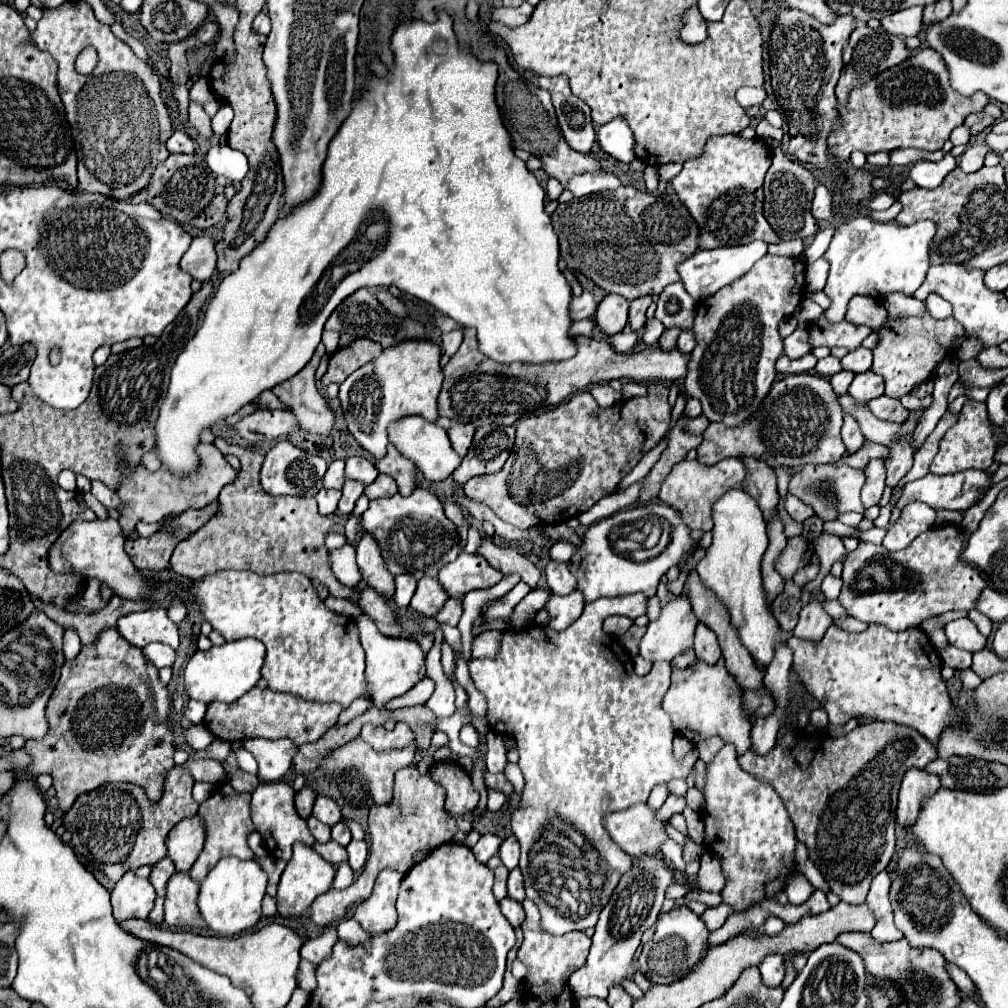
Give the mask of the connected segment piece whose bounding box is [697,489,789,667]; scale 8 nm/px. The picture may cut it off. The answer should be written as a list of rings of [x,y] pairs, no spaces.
[[[727,491],[715,505],[713,505],[713,543],[707,549],[707,555],[697,563],[697,573],[705,589],[713,591],[717,601],[723,603],[729,611],[729,619],[739,633],[741,645],[749,649],[749,655],[759,667],[767,667],[773,657],[777,645],[789,639],[777,619],[769,611],[767,593],[763,589],[761,579],[761,559],[767,551],[767,527],[757,507],[755,499],[745,491]]]

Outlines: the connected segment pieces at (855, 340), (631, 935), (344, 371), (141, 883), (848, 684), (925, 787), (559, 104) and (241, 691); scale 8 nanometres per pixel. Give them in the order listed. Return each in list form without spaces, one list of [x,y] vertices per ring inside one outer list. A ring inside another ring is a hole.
[[[825,311],[821,314],[818,322],[808,325],[809,342],[812,348],[827,347],[845,347],[849,351],[861,347],[863,339],[871,333],[871,329],[864,325],[853,325],[847,320],[838,323],[831,323],[825,317]]]
[[[659,857],[649,859],[635,859],[629,873],[625,873],[613,891],[609,903],[599,915],[599,921],[595,925],[593,945],[589,951],[589,957],[585,961],[585,967],[577,969],[569,977],[569,987],[575,998],[578,997],[607,997],[607,991],[611,987],[623,985],[625,979],[633,979],[637,973],[635,965],[635,953],[641,945],[643,931],[655,923],[657,913],[665,899],[665,889],[673,881],[673,869]]]
[[[355,339],[349,345],[337,349],[329,357],[329,367],[327,373],[321,377],[321,385],[327,387],[331,383],[343,383],[355,369],[365,365],[367,361],[375,359],[383,347],[379,343],[373,343],[369,339]]]
[[[127,871],[111,889],[111,905],[115,919],[147,919],[155,905],[155,891],[149,879]]]
[[[875,623],[863,633],[847,633],[839,627],[829,627],[819,643],[789,639],[787,645],[793,651],[793,669],[801,677],[805,689],[821,701],[829,723],[843,725],[853,717],[893,721],[937,743],[947,725],[963,721],[961,713],[951,705],[947,685],[941,679],[941,659],[919,627],[899,633]]]
[[[907,769],[899,789],[899,803],[897,803],[897,821],[903,827],[911,827],[921,813],[921,807],[927,797],[931,797],[939,789],[939,777],[929,775],[921,769]]]
[[[539,77],[539,87],[551,93],[559,127],[571,149],[591,153],[597,135],[591,125],[589,107],[571,93],[567,77]]]
[[[239,639],[225,643],[221,647],[211,647],[209,651],[197,651],[185,667],[185,693],[195,699],[195,697],[207,697],[199,699],[203,703],[233,703],[241,695],[245,695],[251,687],[261,677],[261,665],[265,657],[265,647],[257,639]]]

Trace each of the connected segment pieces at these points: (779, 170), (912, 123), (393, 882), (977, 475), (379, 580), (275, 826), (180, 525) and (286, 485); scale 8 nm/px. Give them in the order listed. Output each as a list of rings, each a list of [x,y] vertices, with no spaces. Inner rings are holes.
[[[781,149],[773,153],[773,165],[769,167],[765,175],[765,219],[773,227],[773,231],[783,239],[807,239],[817,233],[817,221],[811,215],[811,201],[813,201],[813,191],[815,191],[815,177],[813,173],[801,165],[795,159],[789,159]]]
[[[921,49],[901,65],[871,79],[865,87],[851,91],[847,105],[837,107],[841,125],[837,125],[829,135],[829,151],[837,161],[849,159],[855,149],[865,153],[893,151],[901,147],[937,151],[969,113],[979,113],[987,103],[989,97],[981,91],[971,97],[953,91],[949,69],[941,55],[933,49]]]
[[[393,869],[381,871],[377,877],[373,895],[355,907],[353,917],[371,935],[383,933],[383,931],[389,931],[391,927],[395,927],[395,923],[397,923],[395,899],[397,899],[401,879],[403,879],[403,875]]]
[[[965,469],[961,473],[953,473],[953,475],[933,475],[927,473],[925,477],[911,481],[905,485],[903,497],[897,503],[899,509],[903,509],[909,501],[923,501],[933,509],[959,509],[959,511],[967,511],[969,507],[973,507],[985,493],[985,489],[991,487],[991,479],[993,475],[989,471],[977,471],[977,469]]]
[[[363,531],[359,543],[357,543],[357,565],[363,573],[363,581],[379,591],[383,597],[393,597],[395,593],[395,577],[385,567],[385,559],[381,555],[381,547],[373,535]]]
[[[281,781],[259,783],[257,789],[251,795],[251,819],[253,819],[255,829],[261,833],[269,853],[273,857],[279,857],[279,859],[285,859],[285,861],[291,859],[291,847],[293,847],[295,841],[301,841],[305,845],[315,843],[305,819],[301,819],[295,811],[293,797],[295,797],[295,791],[287,783],[281,783]]]
[[[215,501],[203,509],[189,509],[179,517],[169,517],[165,521],[165,527],[151,537],[137,541],[127,539],[125,549],[135,567],[147,571],[163,571],[169,565],[169,557],[175,545],[201,529],[209,521],[209,517],[217,513],[217,507],[219,503]]]
[[[279,441],[267,455],[261,469],[261,487],[269,495],[297,495],[297,497],[311,497],[317,495],[317,491],[323,487],[323,475],[327,471],[325,459],[311,455],[299,447],[295,447],[291,441]]]

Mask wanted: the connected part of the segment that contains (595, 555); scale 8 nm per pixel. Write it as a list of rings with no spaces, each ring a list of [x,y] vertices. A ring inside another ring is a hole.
[[[651,503],[651,505],[635,505],[635,507],[629,507],[629,509],[623,509],[623,511],[617,511],[615,515],[611,517],[605,517],[597,523],[593,523],[585,537],[583,537],[583,543],[579,547],[579,551],[571,557],[569,561],[569,569],[571,573],[577,577],[577,589],[581,589],[583,597],[585,597],[585,603],[591,603],[599,597],[619,597],[619,595],[629,595],[629,593],[645,593],[647,597],[653,597],[657,593],[657,585],[661,581],[661,577],[671,569],[671,567],[683,567],[687,563],[687,559],[699,549],[699,543],[693,541],[691,537],[691,529],[689,525],[683,521],[683,515],[679,511],[675,511],[673,507],[669,505],[661,505],[661,503]],[[649,515],[657,515],[657,517],[663,517],[671,523],[673,531],[671,531],[671,541],[669,545],[665,547],[663,553],[659,553],[657,557],[649,559],[649,561],[643,561],[643,563],[637,563],[637,561],[631,561],[623,555],[617,555],[613,551],[613,547],[609,545],[609,531],[611,527],[625,525],[627,523],[635,523],[639,519],[645,519]]]

